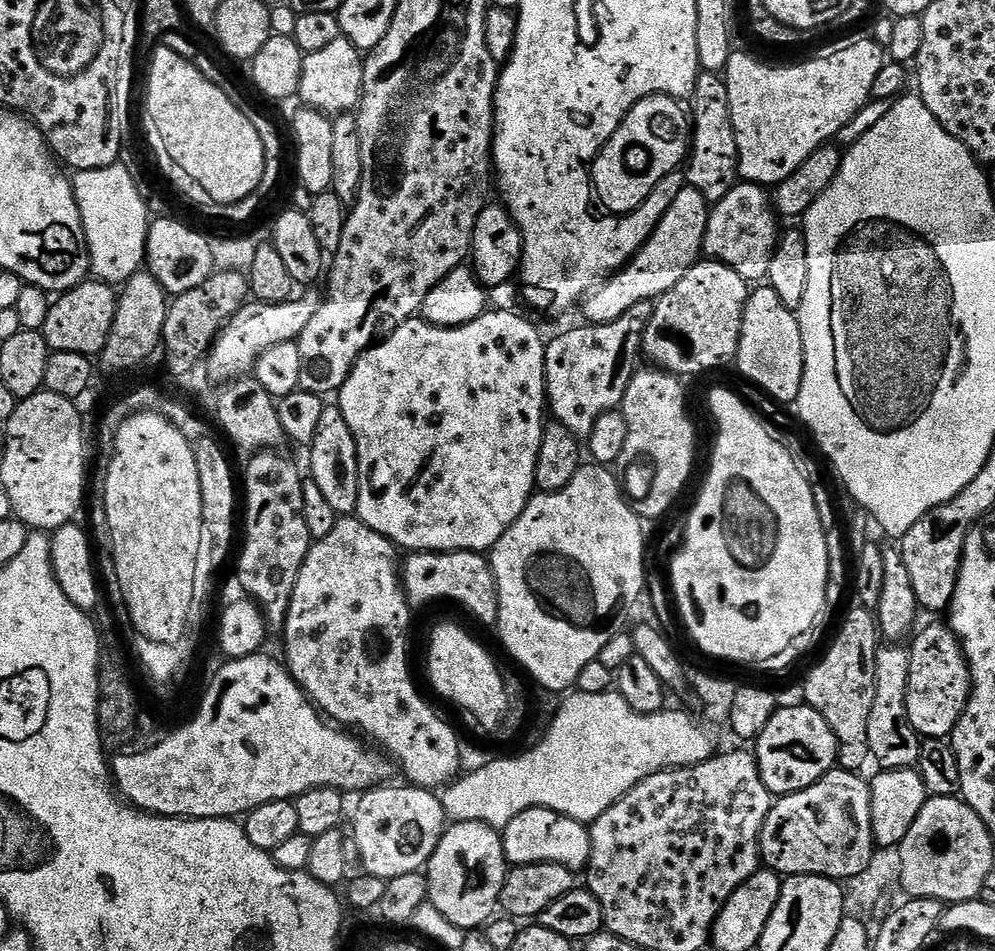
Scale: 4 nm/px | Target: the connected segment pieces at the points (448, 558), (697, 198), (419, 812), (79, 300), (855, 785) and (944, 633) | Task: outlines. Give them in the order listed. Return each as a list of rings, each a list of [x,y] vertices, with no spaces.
[[[413,552],[403,561],[402,583],[409,605],[453,600],[466,611],[473,612],[484,624],[495,625],[499,621],[498,590],[487,555],[478,552]]]
[[[681,187],[678,198],[674,198],[670,210],[666,210],[654,234],[640,247],[638,254],[619,272],[612,273],[584,297],[583,319],[590,324],[614,322],[636,310],[643,300],[655,301],[665,296],[674,286],[678,286],[678,282],[682,282],[682,278],[688,275],[688,271],[698,263],[704,252],[704,235],[709,211],[708,200],[702,198],[698,190]]]
[[[377,786],[357,799],[360,801],[356,804],[356,817],[352,820],[352,830],[350,830],[358,842],[358,852],[361,855],[359,867],[367,875],[377,876],[385,882],[398,878],[399,875],[420,872],[434,854],[446,827],[444,807],[435,791],[415,786],[388,787]]]
[[[89,278],[77,288],[59,293],[52,300],[50,314],[42,329],[49,349],[53,352],[73,352],[89,358],[101,355],[108,341],[108,335],[114,322],[118,292],[111,284],[95,278]]]
[[[835,767],[814,786],[775,801],[762,826],[760,859],[781,877],[825,876],[851,882],[866,870],[877,847],[872,833],[872,789],[867,779]]]
[[[947,623],[922,628],[915,633],[916,641],[910,644],[908,653],[910,678],[906,682],[906,714],[910,718],[910,726],[914,726],[920,737],[942,740],[951,737],[958,718],[962,718],[972,692],[972,669],[960,646],[960,639]]]

